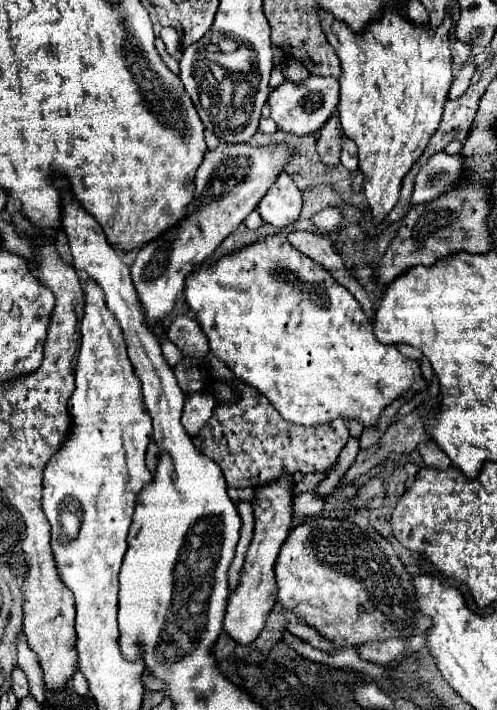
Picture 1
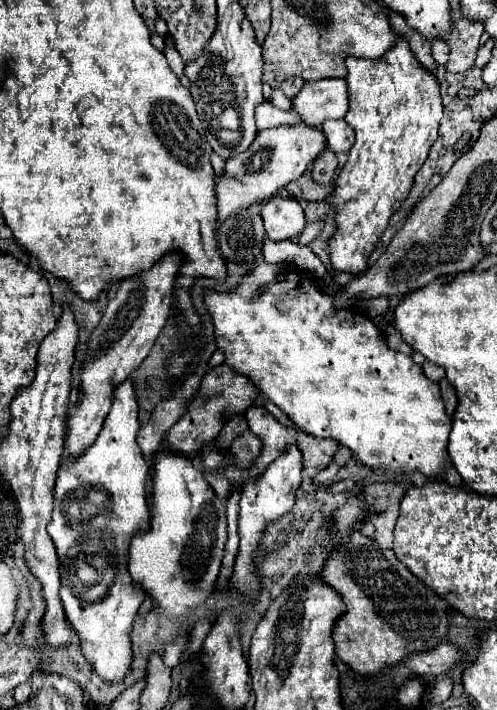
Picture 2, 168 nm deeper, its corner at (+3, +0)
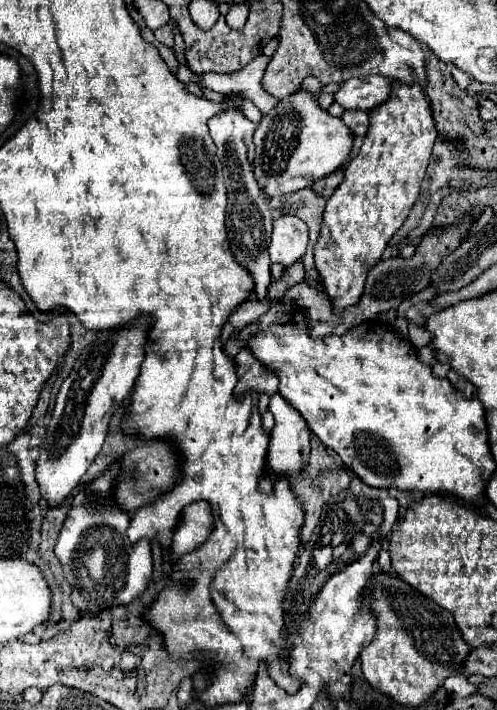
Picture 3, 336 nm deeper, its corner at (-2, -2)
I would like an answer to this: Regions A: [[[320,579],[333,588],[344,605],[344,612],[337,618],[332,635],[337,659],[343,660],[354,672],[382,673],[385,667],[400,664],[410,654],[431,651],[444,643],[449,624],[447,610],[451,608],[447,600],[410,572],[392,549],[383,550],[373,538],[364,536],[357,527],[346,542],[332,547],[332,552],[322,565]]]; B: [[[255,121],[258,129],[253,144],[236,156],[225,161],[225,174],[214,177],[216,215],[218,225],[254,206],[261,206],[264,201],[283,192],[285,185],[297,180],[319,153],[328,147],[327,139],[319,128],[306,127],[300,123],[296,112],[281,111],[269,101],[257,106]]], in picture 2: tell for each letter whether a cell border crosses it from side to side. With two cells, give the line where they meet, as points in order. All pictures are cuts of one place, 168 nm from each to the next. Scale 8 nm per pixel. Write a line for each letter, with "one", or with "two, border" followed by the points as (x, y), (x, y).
A: one
B: two, border (299, 123), (276, 125), (258, 131)

